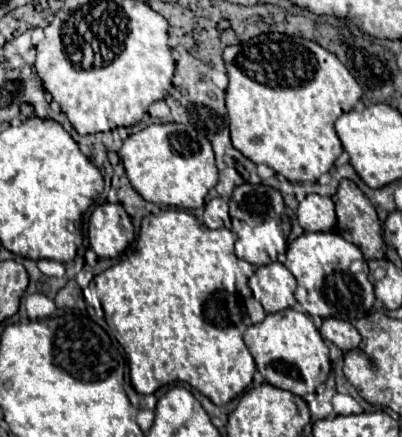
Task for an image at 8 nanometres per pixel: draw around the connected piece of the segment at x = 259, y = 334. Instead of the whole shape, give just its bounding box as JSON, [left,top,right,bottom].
[244,308,330,396]

